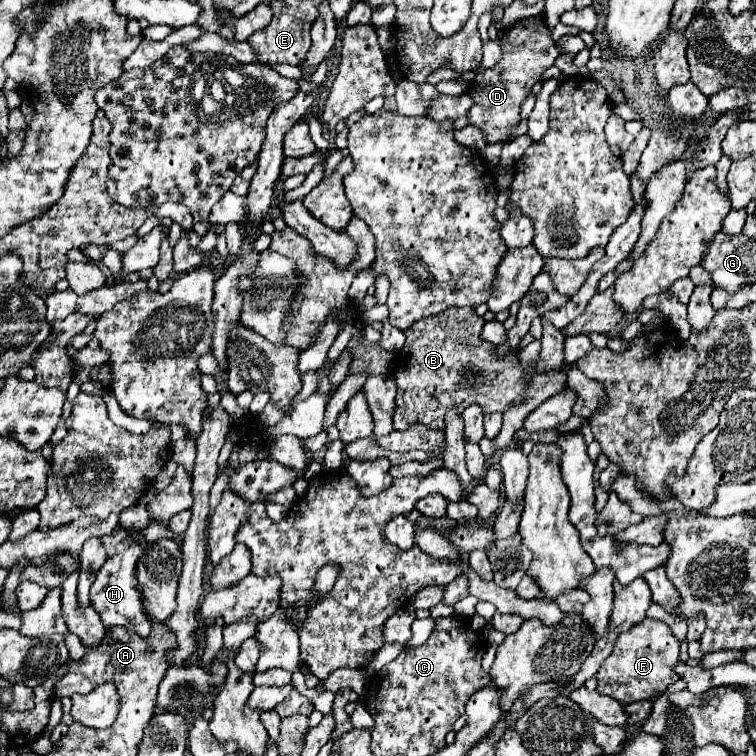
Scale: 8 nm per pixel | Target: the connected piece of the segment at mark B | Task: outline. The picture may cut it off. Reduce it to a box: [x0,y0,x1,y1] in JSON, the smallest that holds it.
[392,309,564,431]

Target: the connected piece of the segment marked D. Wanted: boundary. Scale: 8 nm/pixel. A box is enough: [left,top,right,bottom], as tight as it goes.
[470,17,560,143]

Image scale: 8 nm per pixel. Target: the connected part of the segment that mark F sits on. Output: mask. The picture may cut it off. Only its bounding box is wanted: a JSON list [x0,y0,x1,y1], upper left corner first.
[596,619,680,705]

